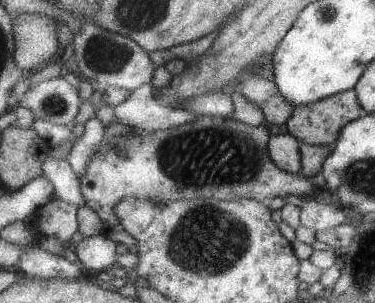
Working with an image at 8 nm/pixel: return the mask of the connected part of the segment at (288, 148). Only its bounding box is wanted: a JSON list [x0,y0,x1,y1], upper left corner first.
[269,131,302,174]

